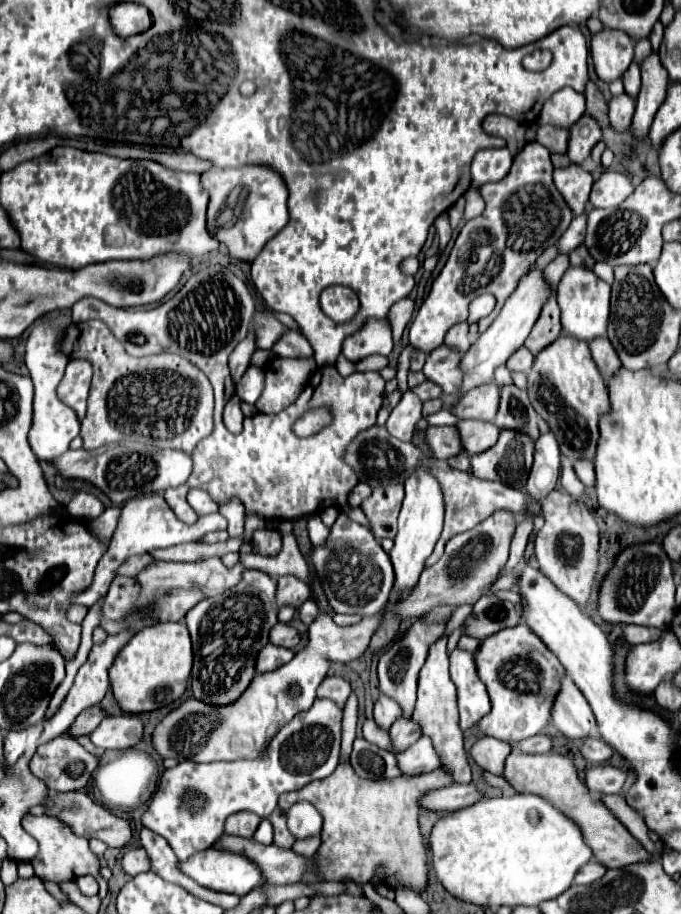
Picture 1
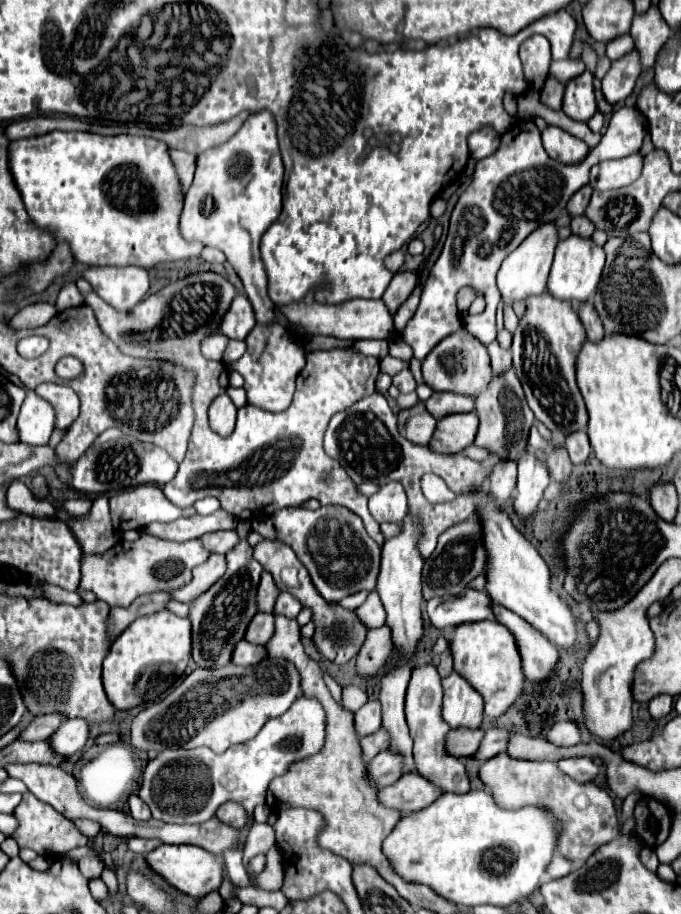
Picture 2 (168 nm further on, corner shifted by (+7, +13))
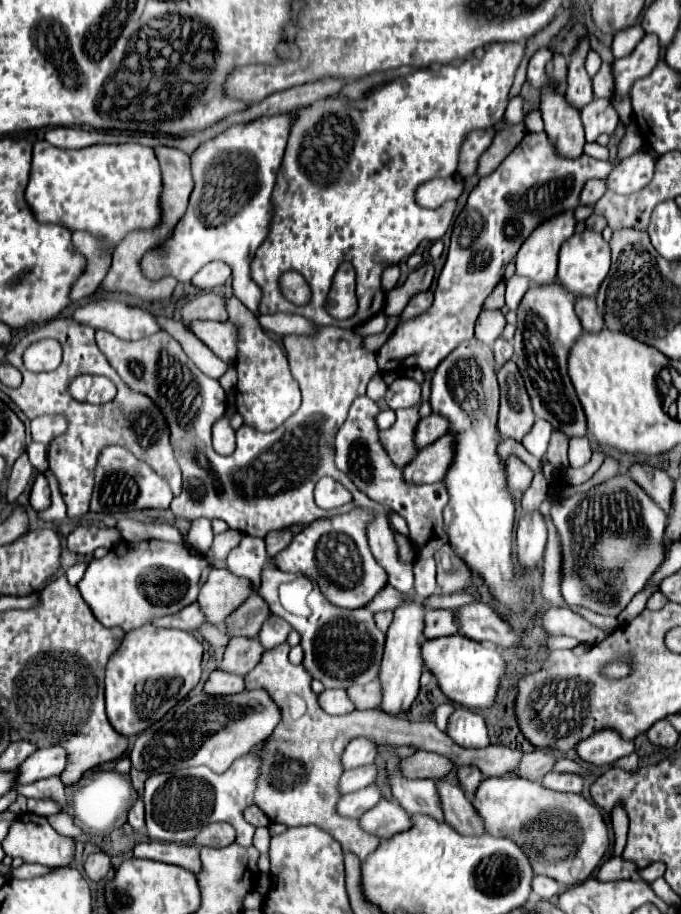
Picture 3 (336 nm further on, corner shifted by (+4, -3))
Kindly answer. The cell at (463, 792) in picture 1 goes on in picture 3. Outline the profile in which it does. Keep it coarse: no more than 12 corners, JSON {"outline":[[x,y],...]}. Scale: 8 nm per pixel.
{"outline":[[385,798],[361,816],[367,832],[387,840],[409,830],[413,818]]}

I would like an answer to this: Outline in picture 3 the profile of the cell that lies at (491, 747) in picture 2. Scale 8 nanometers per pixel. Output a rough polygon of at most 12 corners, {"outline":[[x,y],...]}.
{"outline":[[461,766],[459,782],[469,796],[485,778],[479,768]]}

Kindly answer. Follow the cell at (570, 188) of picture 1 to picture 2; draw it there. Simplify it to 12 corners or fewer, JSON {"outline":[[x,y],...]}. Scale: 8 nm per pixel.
{"outline":[[558,126],[542,132],[548,156],[578,164],[590,150],[580,138]]}

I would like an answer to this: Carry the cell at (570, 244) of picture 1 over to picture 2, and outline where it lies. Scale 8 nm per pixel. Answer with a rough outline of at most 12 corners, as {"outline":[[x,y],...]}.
{"outline":[[586,184],[568,202],[570,216],[584,214],[592,186]]}

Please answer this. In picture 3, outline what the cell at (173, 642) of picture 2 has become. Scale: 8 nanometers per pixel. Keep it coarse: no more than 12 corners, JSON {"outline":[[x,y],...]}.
{"outline":[[145,624],[105,672],[111,726],[151,728],[197,686],[201,642]]}

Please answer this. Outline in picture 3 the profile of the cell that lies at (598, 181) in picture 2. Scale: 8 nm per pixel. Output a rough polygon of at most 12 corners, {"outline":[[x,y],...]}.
{"outline":[[647,152],[623,160],[605,178],[607,190],[631,194],[653,178]]}

